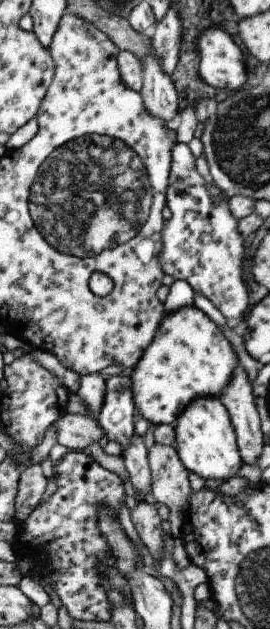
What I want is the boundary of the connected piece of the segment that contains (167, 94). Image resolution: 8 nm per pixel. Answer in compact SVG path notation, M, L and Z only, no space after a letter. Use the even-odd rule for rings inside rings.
M153 48L143 64L144 85L140 93L146 102L146 109L153 112L155 117L171 122L181 111L174 80L162 70Z

